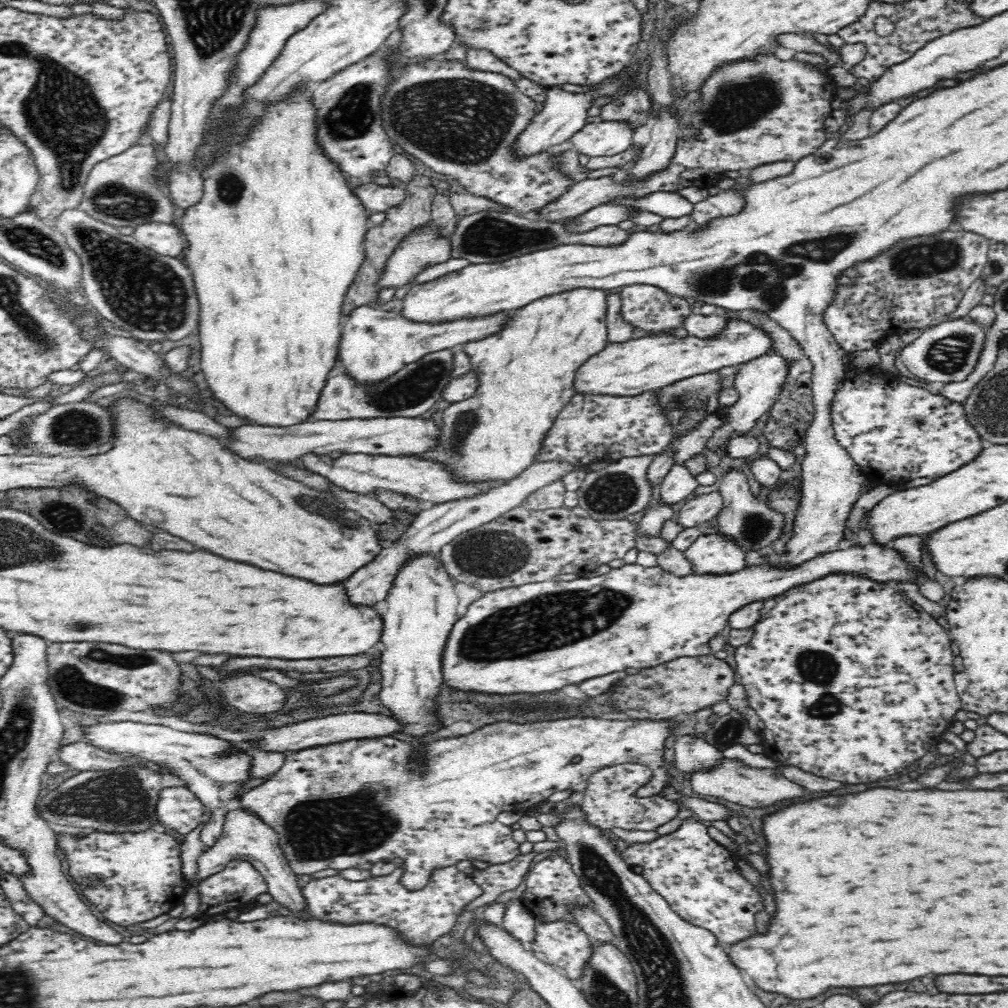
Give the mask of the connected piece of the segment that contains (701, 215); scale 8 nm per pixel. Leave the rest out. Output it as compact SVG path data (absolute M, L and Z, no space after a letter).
M736 189L718 190L715 195L709 195L706 200L693 204L693 225L704 226L706 221L718 216L734 216L744 210L745 196Z

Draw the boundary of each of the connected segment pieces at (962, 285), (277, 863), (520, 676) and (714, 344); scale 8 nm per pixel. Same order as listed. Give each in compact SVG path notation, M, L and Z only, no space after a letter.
M944 232L944 236L936 236L936 240L908 240L908 244L902 244L896 252L888 252L888 256L858 264L858 276L852 278L852 284L838 288L838 298L824 312L824 321L848 354L872 348L883 337L898 335L910 328L930 327L939 316L956 310L964 293L981 278L990 245L989 239L974 232Z
M242 805L236 810L228 810L225 814L223 824L223 834L219 837L216 846L206 848L197 860L198 870L193 881L188 881L188 886L197 886L198 882L207 876L212 876L228 866L232 860L244 860L260 872L267 882L268 893L275 901L286 905L290 911L294 911L296 917L306 918L305 912L300 912L304 908L303 896L296 879L296 873L290 867L288 859L284 856L280 847L279 835L268 825L256 811L244 809Z
M866 539L863 544L852 545L846 544L838 549L828 551L818 555L810 560L800 561L796 566L789 564L756 564L756 566L746 566L746 568L728 574L694 574L690 573L686 576L678 577L672 572L664 571L659 565L654 568L644 568L640 564L626 564L622 568L610 570L608 574L600 574L594 578L588 575L582 575L576 580L569 582L554 582L554 580L546 580L544 582L524 584L516 587L502 588L494 592L486 592L484 596L480 596L478 600L472 601L468 608L463 612L464 616L459 616L456 623L452 626L450 634L446 639L444 648L441 652L441 682L444 682L446 688L450 688L450 692L464 692L464 694L488 694L488 696L510 696L510 694L531 694L540 692L554 692L560 690L564 686L570 684L580 684L588 678L596 678L596 676L606 676L612 672L622 672L626 668L636 668L636 670L644 670L646 668L654 668L659 664L672 662L682 657L706 656L713 654L710 649L710 640L716 638L726 628L730 617L734 612L742 610L748 604L756 602L765 602L772 598L783 596L785 593L792 591L792 588L800 587L804 584L814 583L815 580L823 580L831 575L858 575L864 577L868 581L880 584L892 584L902 582L902 584L918 585L918 578L924 576L928 579L928 574L924 572L923 566L910 566L904 558L904 554L894 548L891 544L878 543L878 541Z
M728 318L725 325L711 337L698 337L688 333L684 338L672 335L672 332L656 332L649 336L642 336L620 342L618 344L608 343L602 352L592 356L583 366L576 370L576 392L582 393L604 393L612 396L638 396L644 392L653 392L657 388L668 386L677 380L688 377L714 372L728 366L740 366L742 364L756 361L762 356L770 355L774 348L774 339L768 331L764 331L762 325L750 323L736 318Z

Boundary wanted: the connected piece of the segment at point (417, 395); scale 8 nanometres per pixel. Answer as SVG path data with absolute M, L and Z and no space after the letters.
M441 351L424 359L406 364L392 378L374 386L355 386L345 374L328 377L321 388L316 406L307 418L316 420L344 420L351 418L416 418L430 410L442 399L442 392L453 377L453 352Z

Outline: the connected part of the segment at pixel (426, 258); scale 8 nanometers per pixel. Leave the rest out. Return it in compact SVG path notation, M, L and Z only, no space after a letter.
M434 226L420 228L400 242L386 270L380 276L380 288L399 288L412 282L428 266L450 259L450 238L441 236Z

